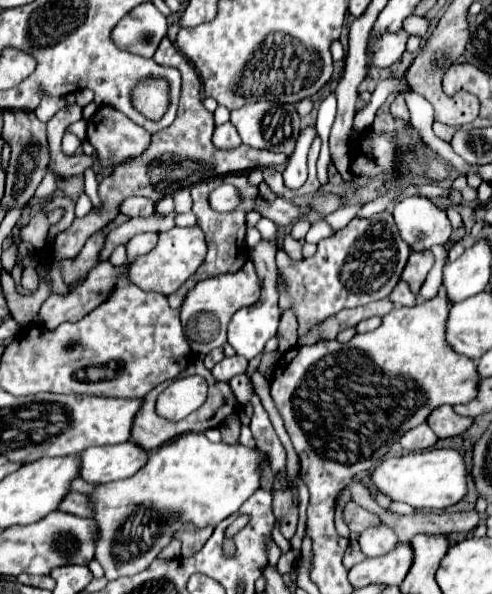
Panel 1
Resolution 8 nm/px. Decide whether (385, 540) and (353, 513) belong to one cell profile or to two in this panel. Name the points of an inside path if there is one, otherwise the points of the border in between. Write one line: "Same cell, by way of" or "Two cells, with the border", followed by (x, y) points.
Two cells, with the border (358, 535), (362, 531), (364, 531), (364, 529), (370, 528), (371, 526), (379, 525), (381, 522)

